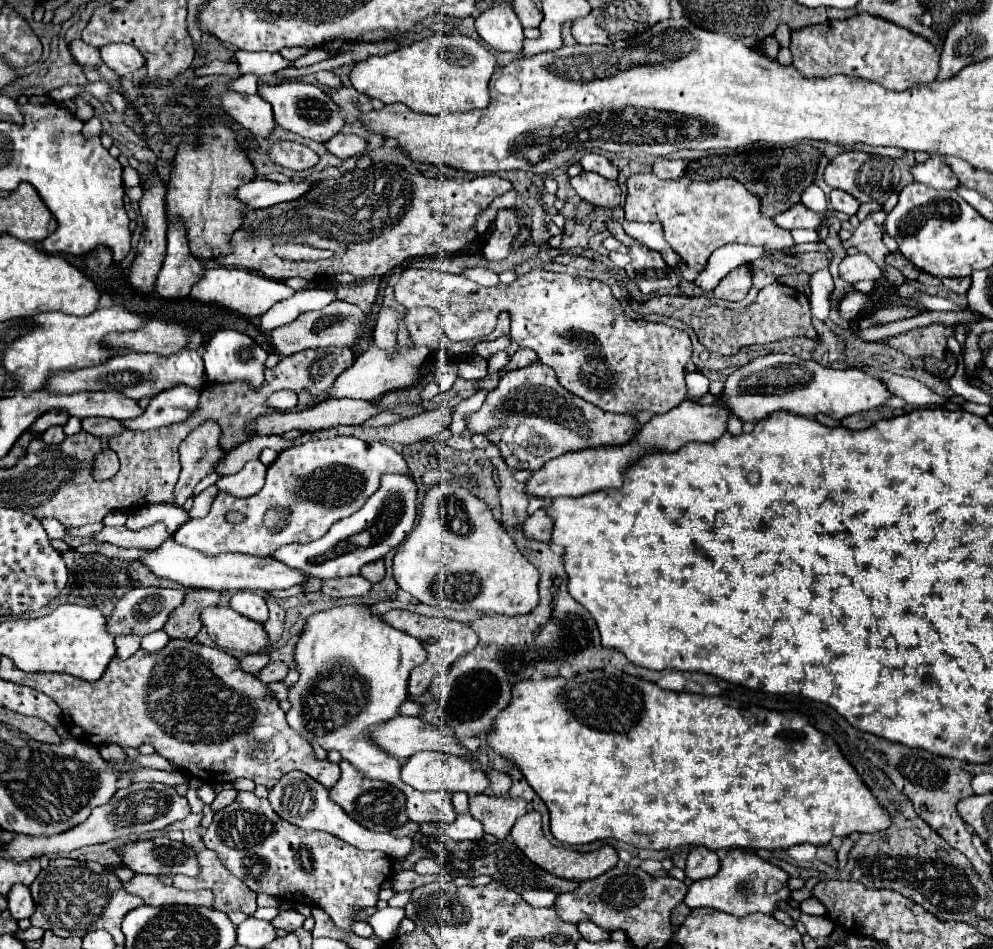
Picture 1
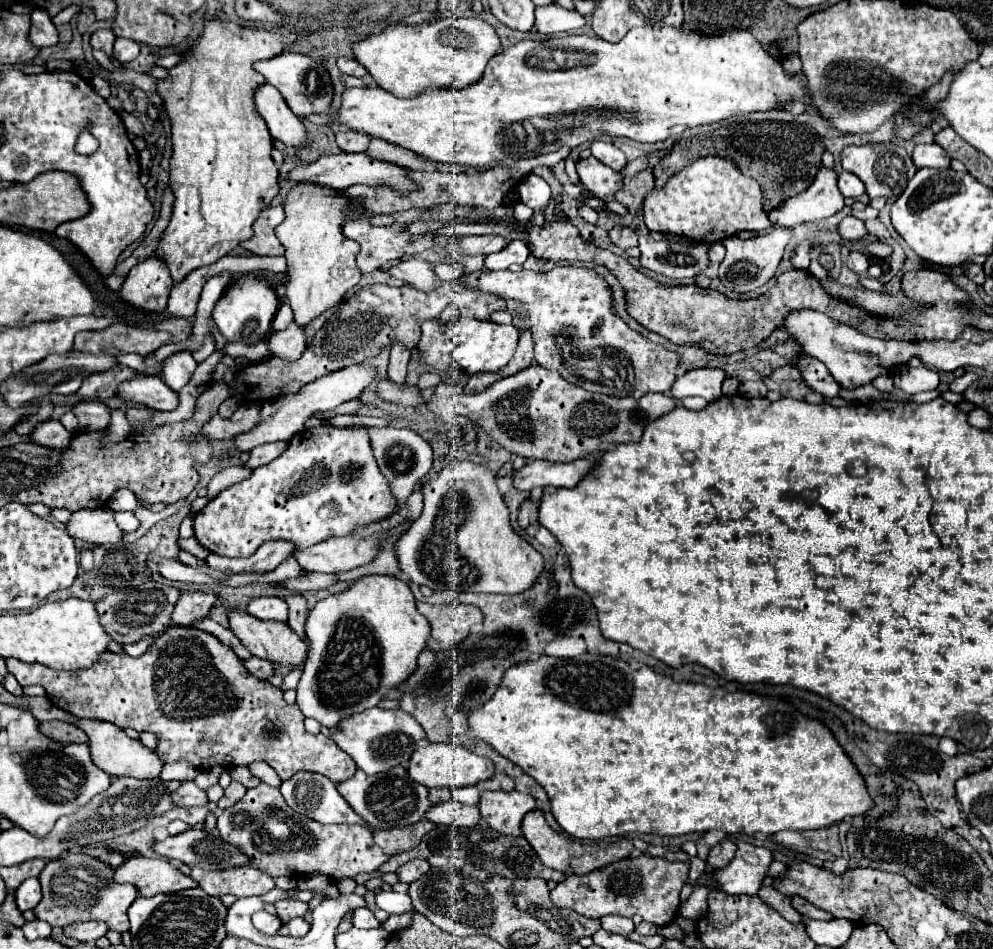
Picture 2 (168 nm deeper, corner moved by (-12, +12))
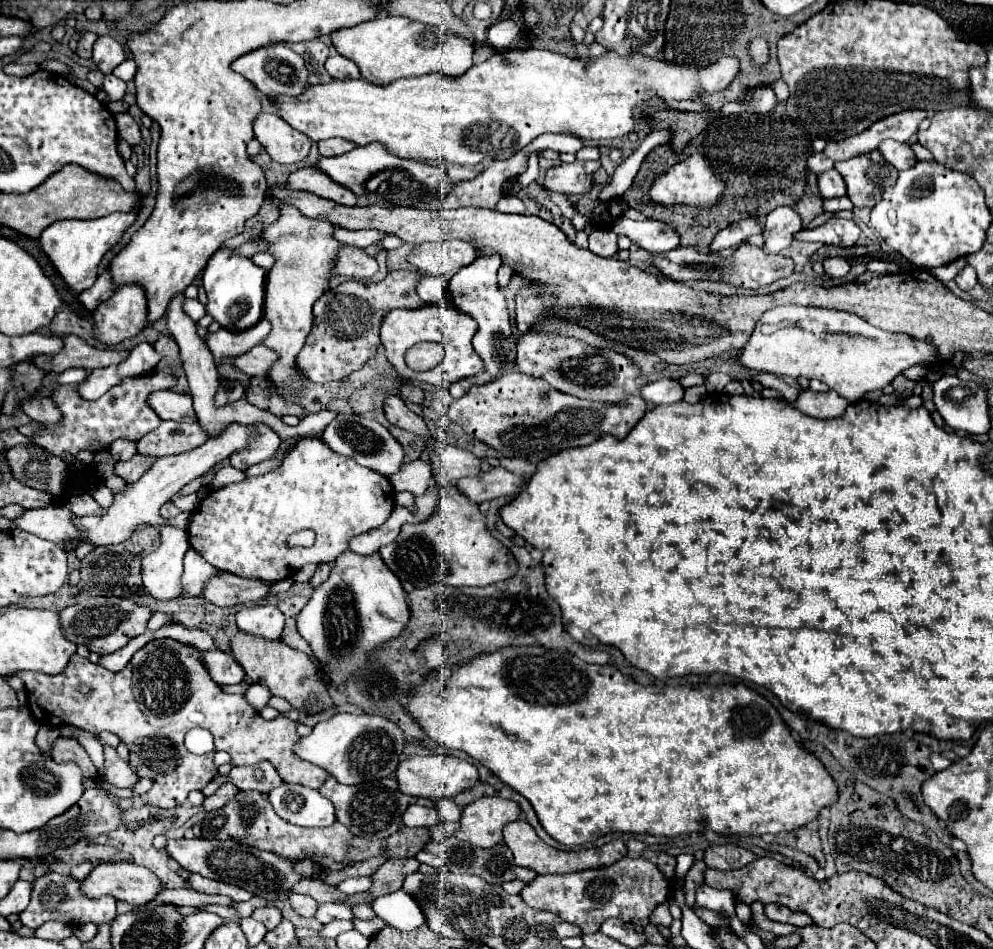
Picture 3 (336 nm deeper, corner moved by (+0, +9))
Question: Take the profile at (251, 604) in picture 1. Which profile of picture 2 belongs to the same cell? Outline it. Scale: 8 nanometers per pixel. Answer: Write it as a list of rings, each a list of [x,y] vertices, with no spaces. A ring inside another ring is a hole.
[[[256,597],[248,603],[246,611],[252,617],[264,619],[264,621],[274,619],[274,621],[286,623],[286,619],[288,619],[288,605],[278,597]]]

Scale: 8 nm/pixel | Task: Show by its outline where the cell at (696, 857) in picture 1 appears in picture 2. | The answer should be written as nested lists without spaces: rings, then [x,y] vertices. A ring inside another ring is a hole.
[[[724,839],[710,849],[708,865],[714,867],[714,869],[722,869],[734,859],[734,855],[736,855],[736,843],[730,841],[730,839]]]

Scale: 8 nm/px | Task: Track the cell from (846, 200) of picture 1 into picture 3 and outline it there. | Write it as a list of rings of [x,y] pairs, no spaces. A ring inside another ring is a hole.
[[[828,170],[826,174],[818,176],[818,186],[820,186],[820,192],[824,198],[846,196],[846,184],[836,170]]]

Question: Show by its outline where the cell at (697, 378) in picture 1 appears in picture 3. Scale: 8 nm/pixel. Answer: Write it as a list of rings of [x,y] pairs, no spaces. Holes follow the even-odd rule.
[[[660,378],[642,388],[642,398],[650,406],[674,404],[674,402],[680,402],[682,396],[684,396],[684,386],[676,378]]]

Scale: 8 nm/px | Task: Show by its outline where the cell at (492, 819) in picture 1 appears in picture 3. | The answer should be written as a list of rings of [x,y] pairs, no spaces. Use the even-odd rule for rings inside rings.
[[[482,796],[462,810],[460,830],[456,838],[462,838],[474,846],[492,848],[502,842],[504,824],[520,816],[520,806],[514,800],[500,796]]]

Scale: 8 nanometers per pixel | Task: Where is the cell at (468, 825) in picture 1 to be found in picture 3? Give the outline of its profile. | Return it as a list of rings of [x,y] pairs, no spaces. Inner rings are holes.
[[[412,804],[406,810],[406,814],[402,816],[402,822],[406,826],[426,826],[426,828],[432,828],[432,826],[442,824],[442,818],[440,818],[436,808],[422,808],[418,804]]]

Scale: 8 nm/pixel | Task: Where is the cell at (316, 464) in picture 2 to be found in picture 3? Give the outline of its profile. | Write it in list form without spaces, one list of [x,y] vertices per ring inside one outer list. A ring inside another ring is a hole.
[[[302,438],[298,440],[298,444],[290,448],[282,464],[270,470],[268,474],[228,484],[204,496],[196,510],[192,512],[188,524],[188,540],[190,546],[202,558],[206,558],[212,566],[224,572],[264,582],[278,582],[282,578],[290,578],[294,570],[300,570],[306,562],[332,564],[336,556],[340,556],[346,550],[346,542],[352,536],[378,528],[388,520],[392,510],[394,510],[394,490],[386,476],[360,466],[350,456],[332,452],[330,446],[320,438]],[[300,530],[316,532],[316,544],[312,548],[288,544],[288,536]]]

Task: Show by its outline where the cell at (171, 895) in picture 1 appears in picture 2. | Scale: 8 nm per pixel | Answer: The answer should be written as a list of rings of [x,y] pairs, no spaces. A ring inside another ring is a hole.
[[[140,855],[126,857],[126,861],[118,869],[114,869],[114,883],[130,883],[138,889],[142,897],[198,887],[194,879],[182,875],[182,871],[174,867],[168,859],[148,859]]]

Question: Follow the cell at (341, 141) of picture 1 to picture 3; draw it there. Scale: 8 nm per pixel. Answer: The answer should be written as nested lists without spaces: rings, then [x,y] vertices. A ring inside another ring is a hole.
[[[328,138],[328,140],[318,142],[318,150],[322,156],[340,156],[340,154],[350,152],[352,148],[356,148],[356,144],[344,138]]]

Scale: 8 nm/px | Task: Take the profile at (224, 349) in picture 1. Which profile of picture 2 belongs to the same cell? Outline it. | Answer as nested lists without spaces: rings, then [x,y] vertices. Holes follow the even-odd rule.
[[[238,273],[238,279],[230,283],[230,291],[218,299],[218,307],[214,307],[212,317],[226,341],[242,341],[246,345],[254,345],[266,339],[278,305],[280,299],[274,295],[274,291],[270,291],[270,283],[262,283],[262,279],[258,279],[254,273]]]

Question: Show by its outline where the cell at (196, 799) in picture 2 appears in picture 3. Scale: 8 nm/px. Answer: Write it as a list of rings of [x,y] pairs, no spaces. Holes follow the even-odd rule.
[[[162,638],[162,640],[152,640],[148,642],[142,650],[134,654],[134,658],[128,662],[128,666],[120,672],[112,672],[100,664],[92,664],[88,658],[82,658],[74,654],[62,674],[56,676],[46,676],[38,672],[18,672],[18,676],[28,692],[28,708],[32,704],[32,714],[40,724],[48,726],[64,726],[64,724],[74,724],[82,730],[92,730],[92,732],[112,732],[116,734],[130,750],[130,766],[134,766],[134,772],[140,776],[148,776],[154,780],[154,786],[142,794],[142,802],[158,808],[176,808],[186,802],[188,794],[192,790],[200,790],[200,786],[206,786],[212,776],[216,774],[216,768],[212,764],[214,752],[224,750],[232,756],[234,766],[246,766],[254,764],[260,760],[268,760],[280,778],[284,782],[292,784],[302,784],[308,788],[320,788],[326,778],[330,778],[328,770],[306,762],[294,754],[294,744],[300,740],[296,732],[296,722],[286,718],[286,716],[276,716],[274,720],[264,720],[260,712],[244,698],[244,696],[234,696],[222,692],[220,684],[212,680],[208,674],[202,656],[198,648],[182,644],[172,638]],[[86,684],[90,692],[82,692],[80,686]],[[202,726],[212,732],[214,736],[214,752],[196,756],[184,748],[184,734],[190,728]],[[174,756],[174,758],[172,758]]]

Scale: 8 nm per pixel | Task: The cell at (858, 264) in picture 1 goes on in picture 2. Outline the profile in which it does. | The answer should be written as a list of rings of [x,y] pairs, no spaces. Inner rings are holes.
[[[852,251],[850,257],[848,257],[848,261],[846,261],[846,265],[848,265],[854,273],[864,275],[864,273],[868,271],[868,267],[870,267],[870,261],[868,261],[868,255],[864,255],[864,253],[860,253],[860,251]]]

